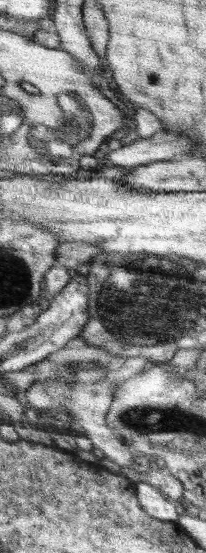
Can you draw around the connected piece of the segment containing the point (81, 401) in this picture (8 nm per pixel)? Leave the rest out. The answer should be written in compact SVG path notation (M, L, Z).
M126 357L126 364L119 370L112 371L105 379L96 383L61 383L60 381L44 380L33 382L28 389L24 390L26 400L30 406L38 408L38 410L62 410L66 412L70 419L78 418L76 424L80 424L84 428L85 436L92 442L95 448L102 450L106 457L121 467L129 467L134 459L130 453L130 448L126 443L114 436L109 425L106 424L105 417L111 408L112 400L114 400L113 390L118 383L128 381L132 376L136 376L138 372L147 369L151 365L146 357Z

